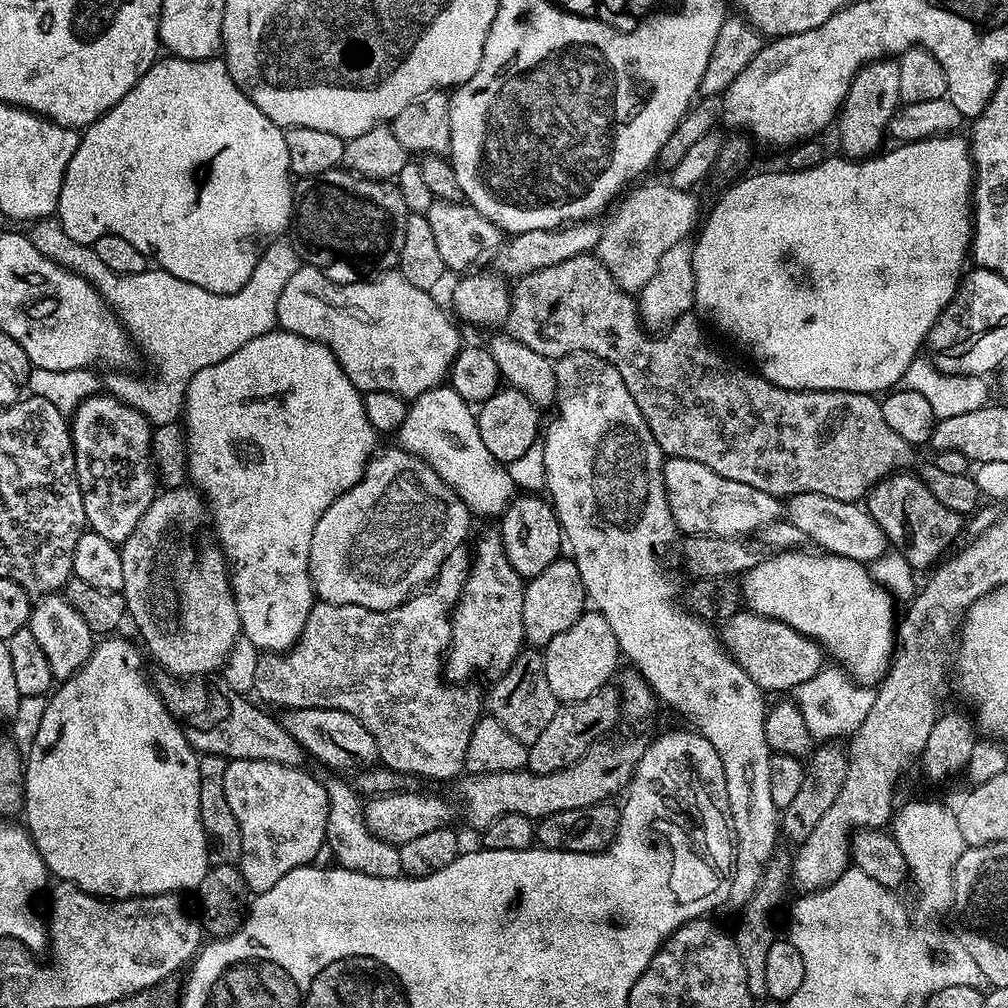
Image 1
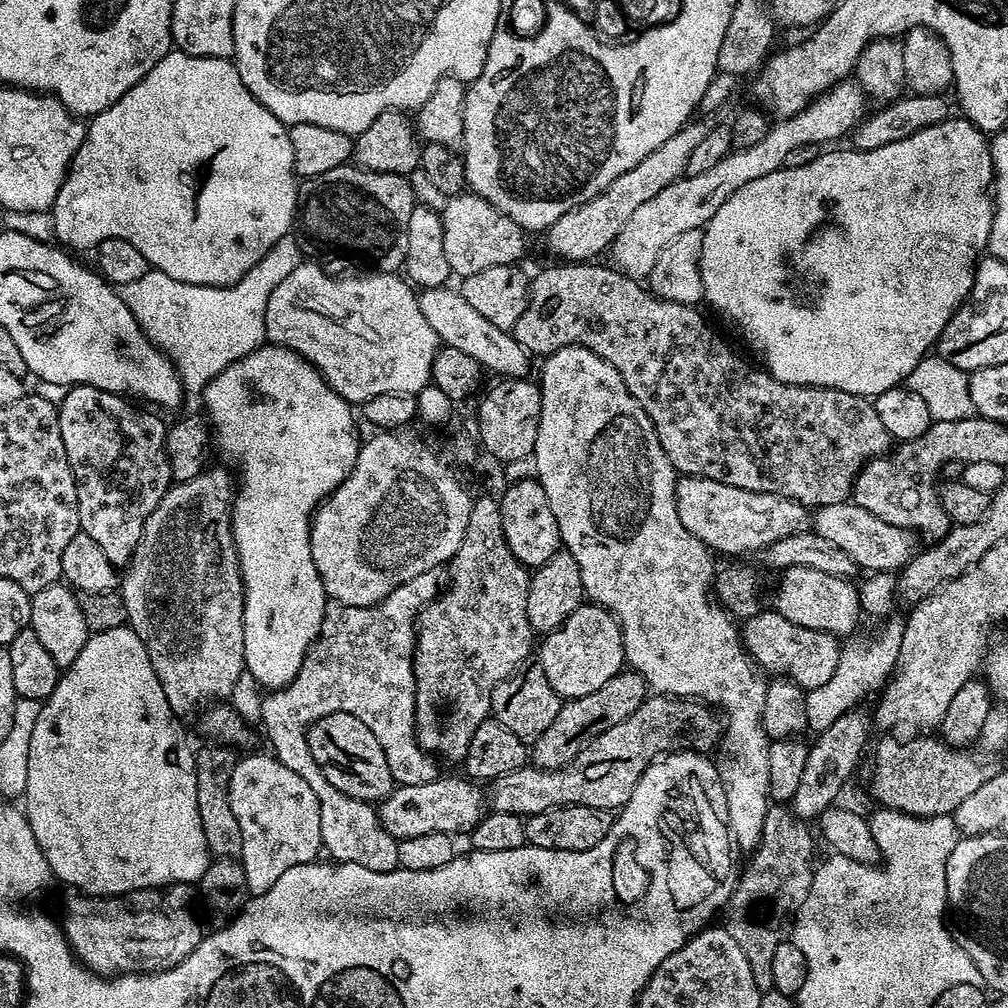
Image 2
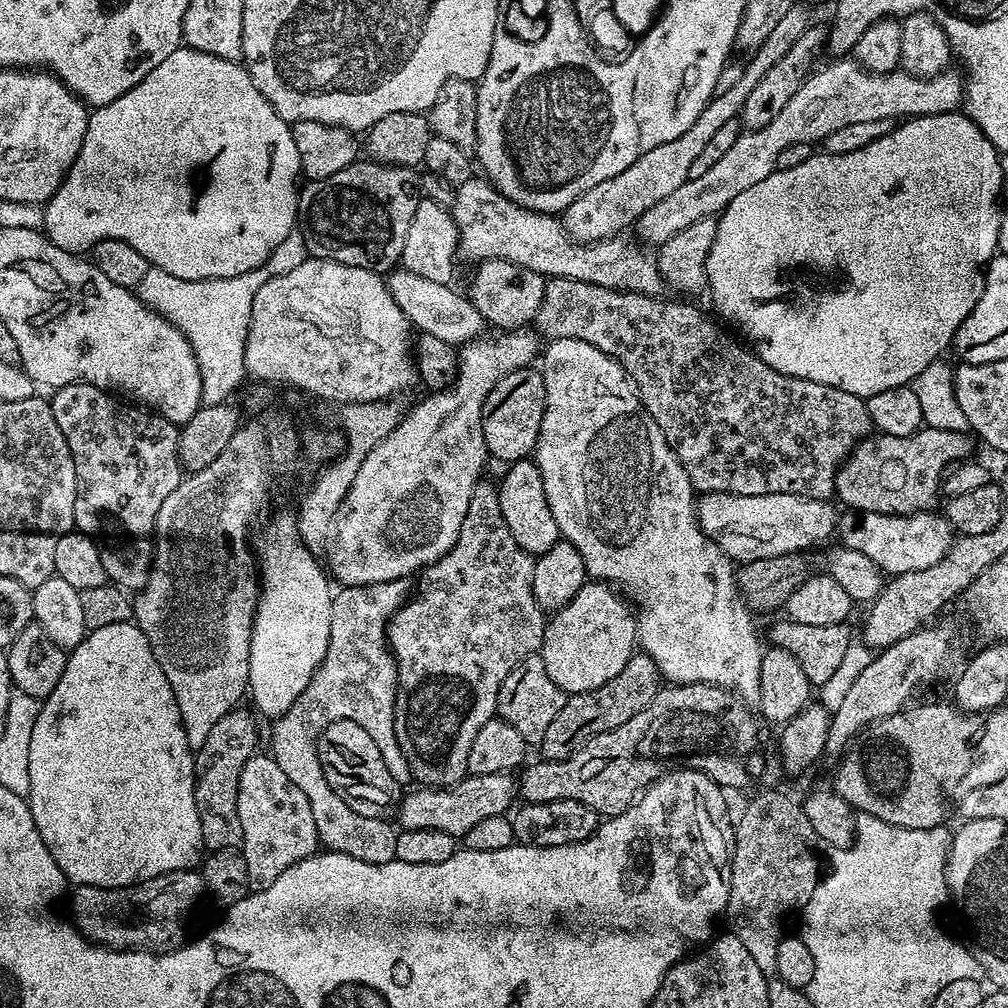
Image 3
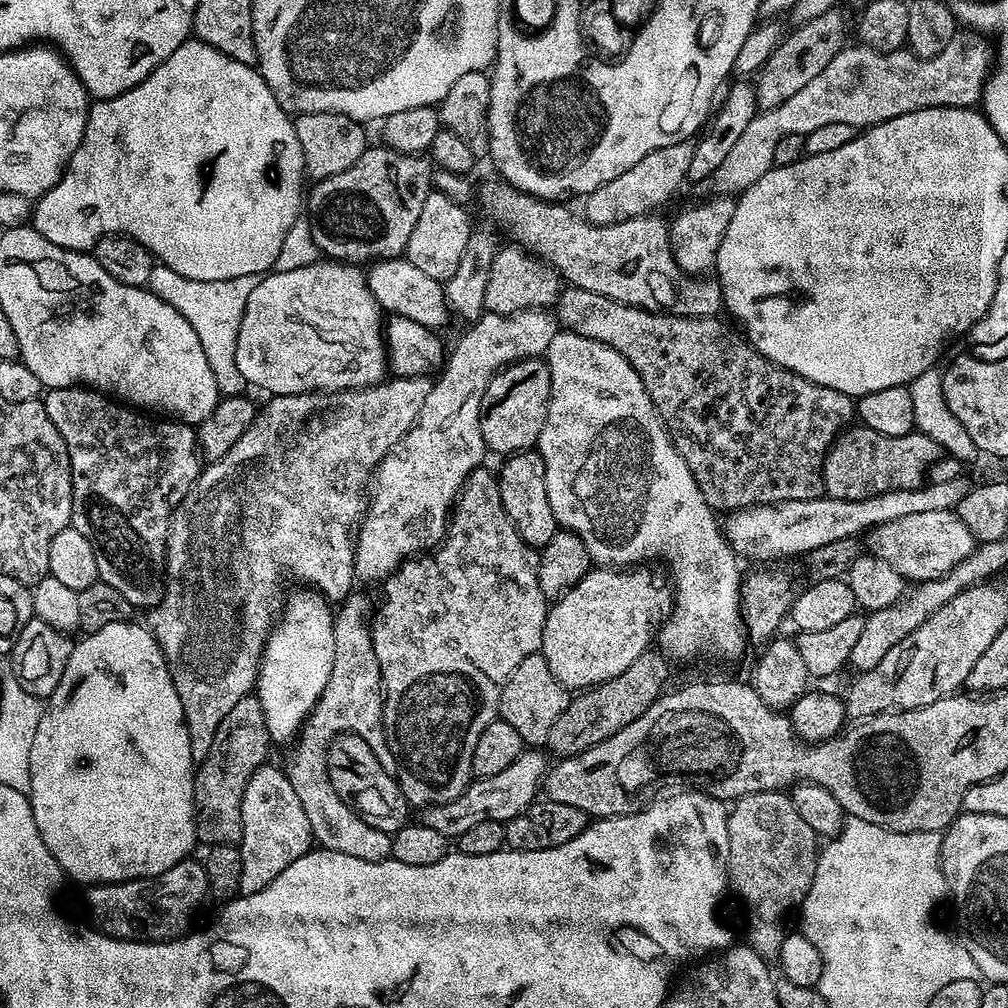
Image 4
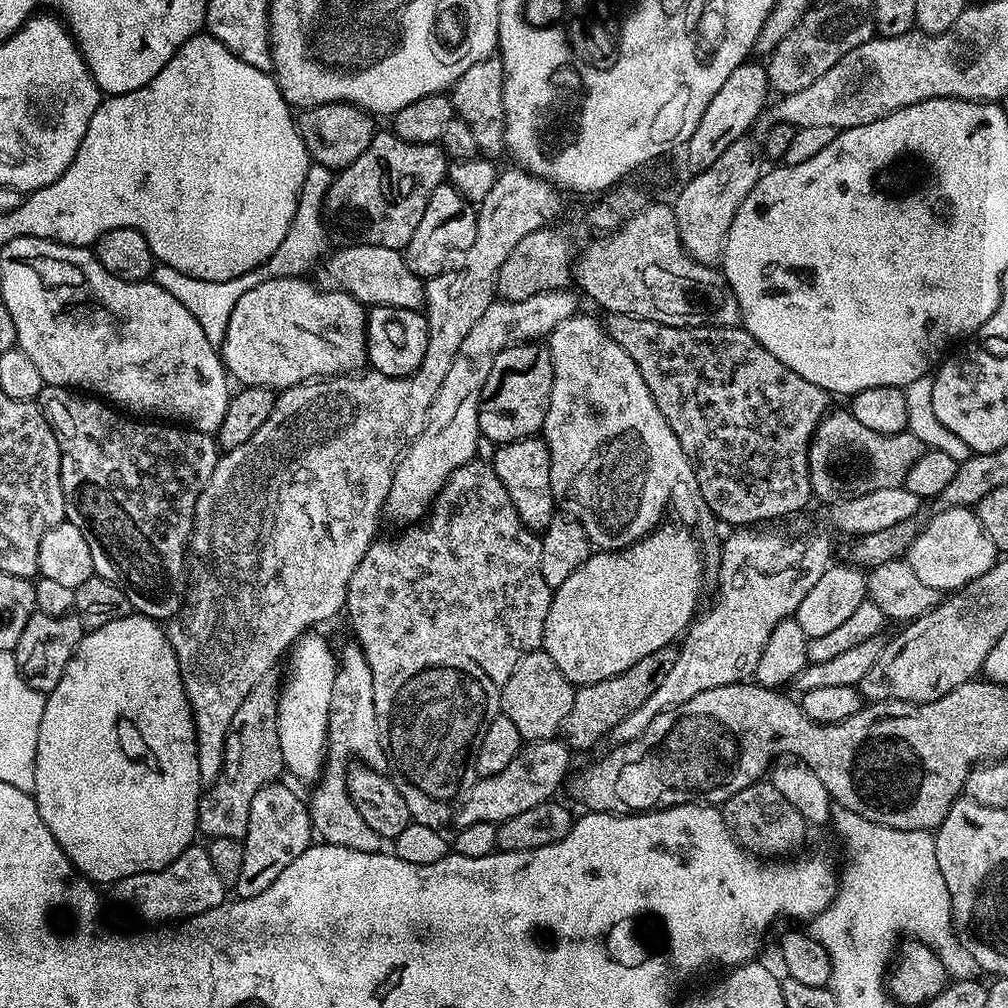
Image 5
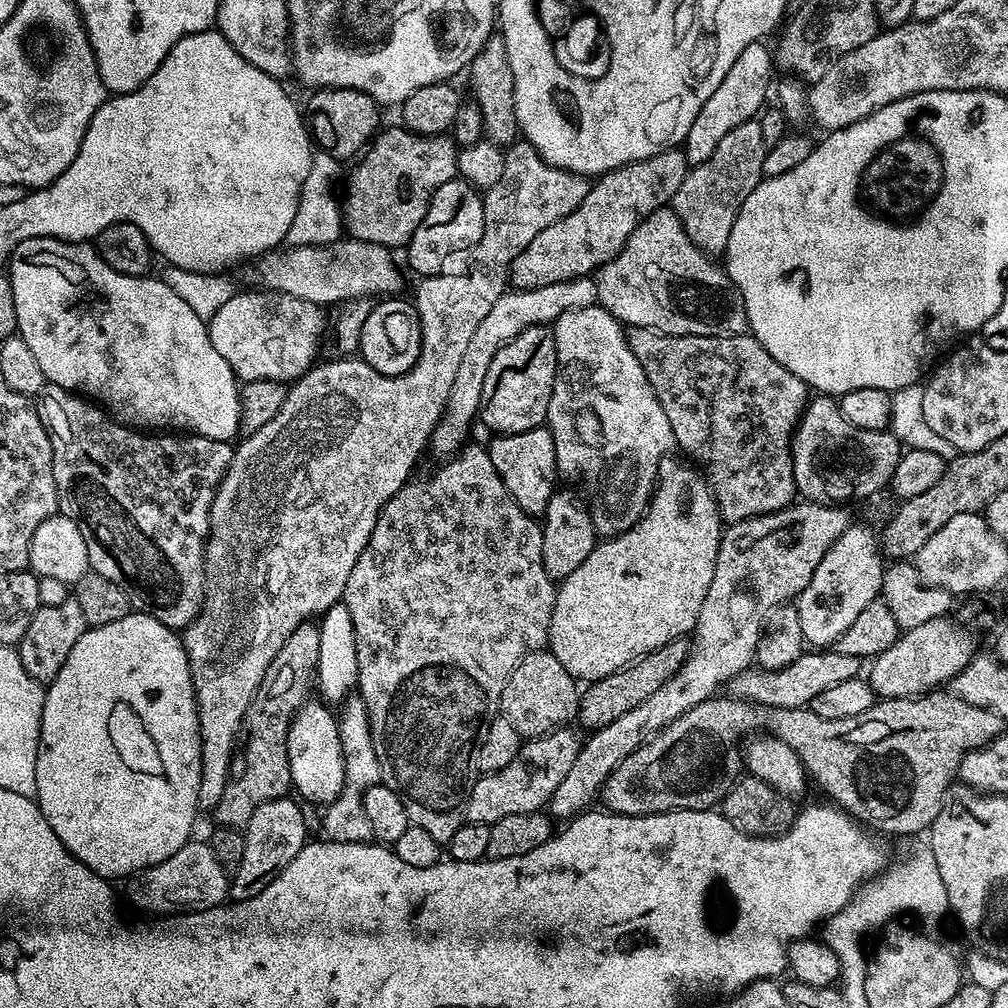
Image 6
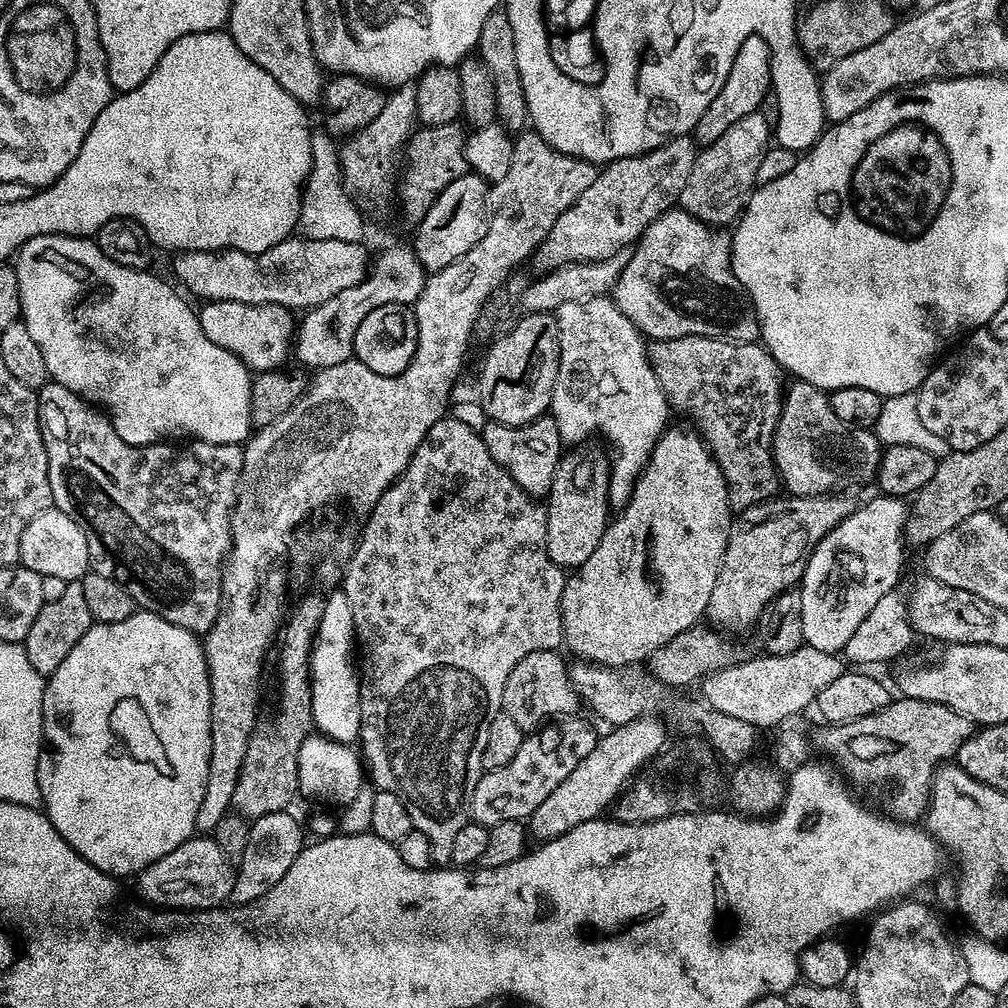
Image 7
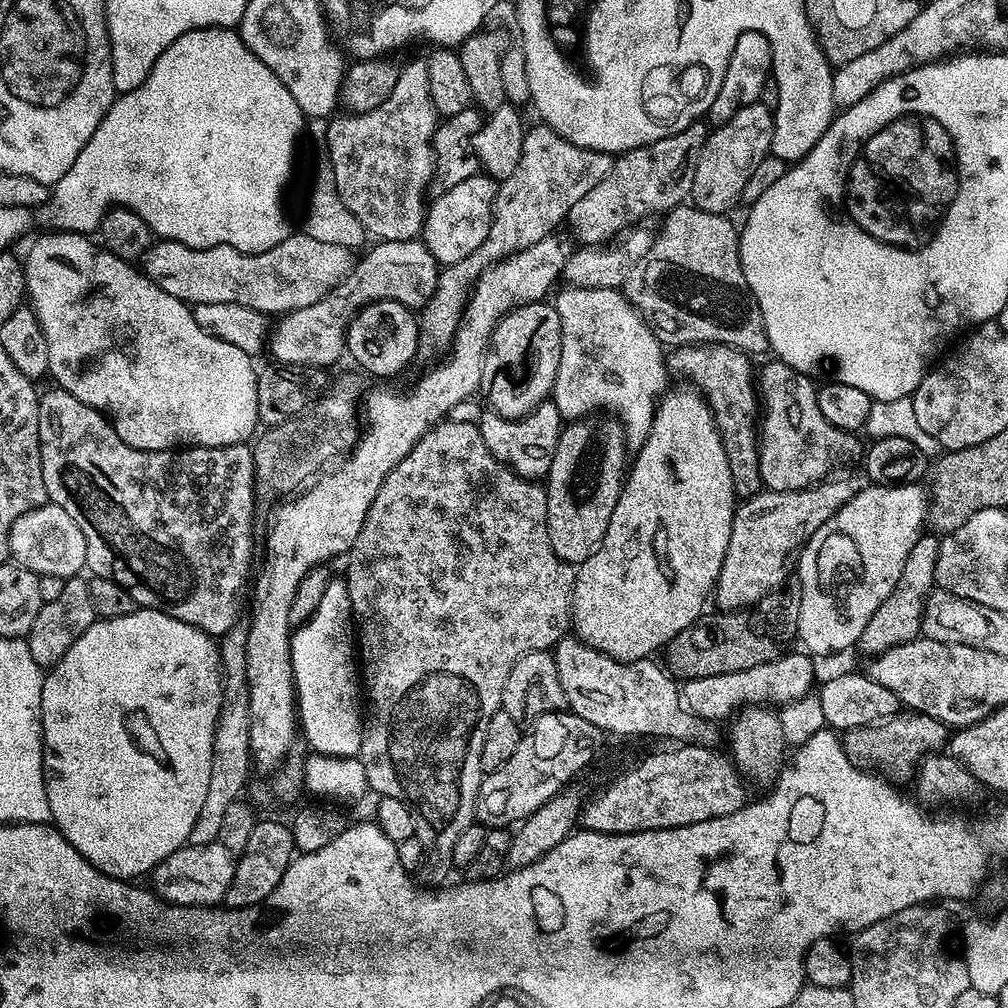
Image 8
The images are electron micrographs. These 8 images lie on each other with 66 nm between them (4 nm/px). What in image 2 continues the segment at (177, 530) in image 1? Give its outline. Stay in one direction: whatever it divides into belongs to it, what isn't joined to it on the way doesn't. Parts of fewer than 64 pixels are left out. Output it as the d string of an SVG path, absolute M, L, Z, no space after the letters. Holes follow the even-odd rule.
M209 467L181 484L173 483L172 487L168 489L168 492L162 498L162 502L158 502L154 514L150 514L150 518L146 518L142 538L138 542L131 560L123 569L122 579L118 584L120 596L126 602L127 627L134 629L138 638L142 638L142 642L150 654L150 662L162 682L162 690L166 690L174 714L181 718L187 718L191 712L193 714L199 713L202 706L211 705L221 698L231 697L239 676L246 671L244 665L244 582L240 573L240 559L236 553L236 543L232 537L234 476L231 471L228 473L224 468L211 468Z

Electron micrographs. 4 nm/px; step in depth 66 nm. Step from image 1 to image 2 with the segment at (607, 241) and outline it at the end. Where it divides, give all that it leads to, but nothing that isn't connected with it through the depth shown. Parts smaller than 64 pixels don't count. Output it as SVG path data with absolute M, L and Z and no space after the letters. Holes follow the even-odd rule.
M835 84L827 92L821 92L815 100L811 100L797 116L782 118L773 123L766 138L754 142L754 146L735 149L724 156L718 166L710 166L710 170L702 170L702 174L697 176L685 175L664 190L659 190L654 198L639 206L614 238L610 255L612 254L611 263L616 271L633 278L647 278L650 270L654 270L658 254L662 254L662 246L674 242L674 238L678 238L678 234L686 234L686 230L703 229L710 218L718 214L718 206L722 206L722 202L726 202L726 198L730 198L734 190L742 190L746 182L754 182L754 178L774 174L774 170L783 168L786 157L798 146L824 146L827 140L847 137L865 115L864 103L866 97L859 84Z

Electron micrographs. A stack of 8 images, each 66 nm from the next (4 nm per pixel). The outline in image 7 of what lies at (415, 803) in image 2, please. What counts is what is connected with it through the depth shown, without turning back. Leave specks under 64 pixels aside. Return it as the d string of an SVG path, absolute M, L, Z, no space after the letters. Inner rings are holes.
M564 718L525 735L518 754L514 754L506 766L487 769L481 775L478 786L474 786L468 807L471 819L485 826L511 820L527 821L534 810L542 806L543 800L570 775L570 770L574 770L574 766L578 766L590 750L594 750L598 732L580 719Z

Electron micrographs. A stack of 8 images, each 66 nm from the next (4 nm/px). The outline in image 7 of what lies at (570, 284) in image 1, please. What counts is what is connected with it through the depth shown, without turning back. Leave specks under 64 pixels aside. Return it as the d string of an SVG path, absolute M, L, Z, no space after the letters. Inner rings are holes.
M687 336L651 341L648 361L668 399L669 409L676 411L677 408L692 419L691 427L699 432L718 462L728 483L728 502L733 509L743 510L773 499L782 488L776 459L772 456L772 443L784 405L786 373L768 349L756 342L738 344L709 336Z

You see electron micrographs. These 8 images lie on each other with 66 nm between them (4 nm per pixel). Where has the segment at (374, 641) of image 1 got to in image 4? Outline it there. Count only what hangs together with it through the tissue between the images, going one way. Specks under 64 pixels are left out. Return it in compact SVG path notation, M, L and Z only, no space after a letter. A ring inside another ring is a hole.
M353 594L347 596L339 608L334 616L336 645L332 659L334 670L330 674L330 682L326 682L326 690L322 690L314 710L308 715L303 728L298 733L298 743L287 757L287 761L292 763L290 780L296 780L298 796L308 796L308 780L300 780L300 772L308 772L308 764L316 764L316 760L320 760L320 752L324 752L324 736L334 739L335 736L343 733L353 732L355 736L362 737L370 746L370 750L374 750L384 770L392 775L395 775L398 770L384 730L384 687L380 681L380 667L372 645L370 604L368 608L366 597Z

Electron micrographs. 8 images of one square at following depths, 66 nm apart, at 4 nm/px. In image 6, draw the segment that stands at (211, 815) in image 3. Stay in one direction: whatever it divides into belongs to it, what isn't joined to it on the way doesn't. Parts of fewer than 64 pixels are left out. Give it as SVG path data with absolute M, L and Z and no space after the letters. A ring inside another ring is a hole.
M305 622L282 642L282 650L274 654L274 662L266 666L262 682L240 723L239 747L232 757L230 776L226 790L214 810L215 823L221 828L243 830L248 827L254 810L262 802L278 800L289 795L292 788L290 778L290 754L288 753L288 731L298 709L306 703L308 683L313 683L314 669L320 663L320 625Z

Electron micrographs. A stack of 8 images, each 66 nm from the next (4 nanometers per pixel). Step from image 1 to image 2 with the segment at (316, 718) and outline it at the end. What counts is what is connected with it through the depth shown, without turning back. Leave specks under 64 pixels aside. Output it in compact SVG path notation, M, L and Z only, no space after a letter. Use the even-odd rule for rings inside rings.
M345 712L326 714L308 727L306 735L309 750L322 768L326 781L342 794L356 800L379 802L392 792L394 781L386 754L362 718L354 718L354 714Z

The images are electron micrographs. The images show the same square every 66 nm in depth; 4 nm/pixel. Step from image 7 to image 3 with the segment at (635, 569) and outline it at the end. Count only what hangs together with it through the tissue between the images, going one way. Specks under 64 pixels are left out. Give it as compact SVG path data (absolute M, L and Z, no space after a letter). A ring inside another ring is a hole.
M585 582L544 626L544 643L539 655L546 662L546 674L566 694L598 690L614 674L622 674L626 662L637 651L636 617L629 601L617 589L603 582Z

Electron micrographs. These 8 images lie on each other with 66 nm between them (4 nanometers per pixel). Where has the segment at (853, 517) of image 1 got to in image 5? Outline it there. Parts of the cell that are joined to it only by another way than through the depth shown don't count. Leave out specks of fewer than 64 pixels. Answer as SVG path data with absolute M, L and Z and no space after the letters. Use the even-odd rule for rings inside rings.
M941 507L939 511L925 528L923 525L917 531L906 559L914 574L918 574L922 586L935 588L941 594L951 594L986 574L998 561L998 549L982 530L972 508Z

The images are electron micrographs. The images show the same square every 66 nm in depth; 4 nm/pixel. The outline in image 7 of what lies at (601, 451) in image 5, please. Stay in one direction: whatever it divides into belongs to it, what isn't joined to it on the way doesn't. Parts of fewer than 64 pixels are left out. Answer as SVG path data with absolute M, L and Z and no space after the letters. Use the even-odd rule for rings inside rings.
M595 296L582 302L566 302L556 309L554 315L560 335L560 361L550 415L556 420L558 434L565 445L579 446L591 441L595 432L604 435L603 443L610 449L608 502L613 509L625 508L654 446L670 424L668 399L648 361L648 344L634 322L630 322L630 318L626 318L626 314L622 314L622 310L618 310L616 303L608 296Z

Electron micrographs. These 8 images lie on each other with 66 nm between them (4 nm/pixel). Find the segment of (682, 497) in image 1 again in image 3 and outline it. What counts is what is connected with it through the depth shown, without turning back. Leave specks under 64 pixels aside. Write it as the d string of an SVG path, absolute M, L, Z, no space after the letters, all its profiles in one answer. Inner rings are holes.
M705 492L697 499L696 502L696 518L700 528L713 540L723 552L728 555L728 559L733 562L739 562L741 565L749 564L755 560L762 558L778 558L785 556L791 552L803 553L804 548L808 548L811 544L820 544L828 535L835 533L838 528L838 515L836 516L835 503L826 500L815 500L814 498L806 498L798 494L754 494L753 496L743 496L742 494L726 494L725 492Z

